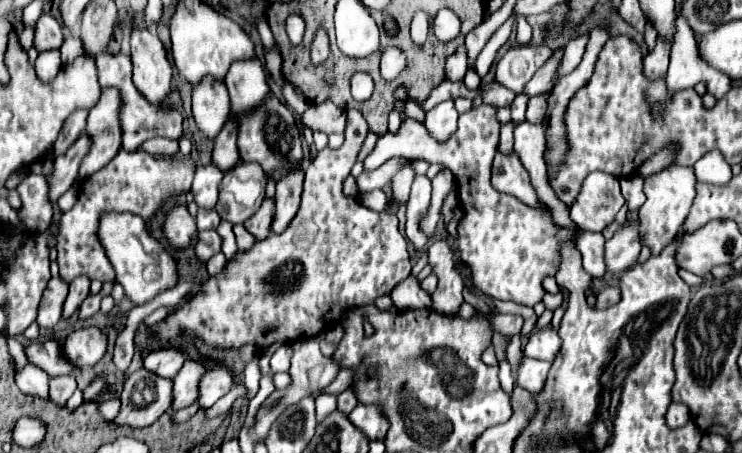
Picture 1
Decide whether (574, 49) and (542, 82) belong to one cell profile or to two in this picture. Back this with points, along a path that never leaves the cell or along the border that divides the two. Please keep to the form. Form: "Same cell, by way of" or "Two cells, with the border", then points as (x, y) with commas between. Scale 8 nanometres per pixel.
Two cells, with the border (555, 77), (555, 73), (558, 71), (558, 66), (560, 65), (560, 60), (563, 58), (563, 47)

